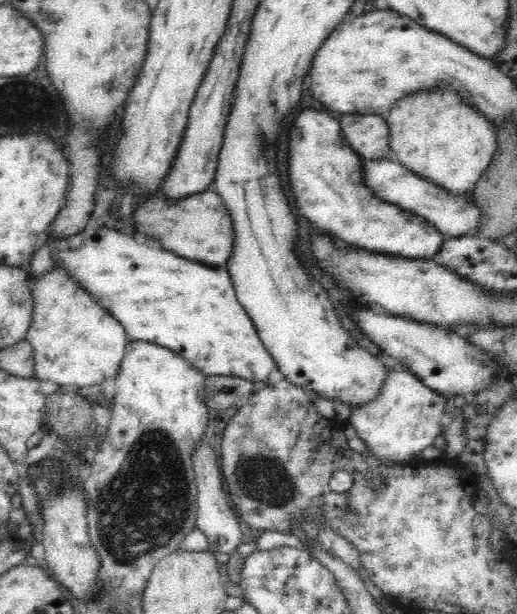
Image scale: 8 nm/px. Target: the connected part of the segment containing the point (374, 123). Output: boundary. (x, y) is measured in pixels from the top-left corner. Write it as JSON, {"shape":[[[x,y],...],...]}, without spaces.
{"shape":[[[343,114],[339,125],[349,147],[363,160],[393,159],[389,149],[389,129],[379,115]]]}

